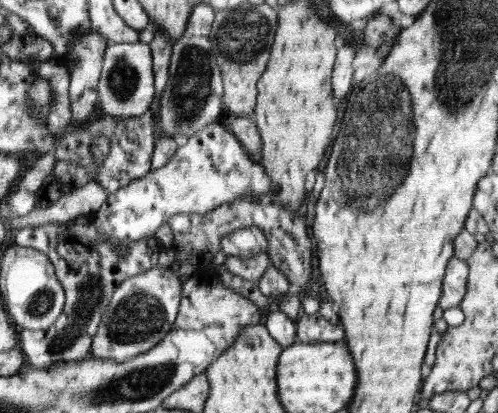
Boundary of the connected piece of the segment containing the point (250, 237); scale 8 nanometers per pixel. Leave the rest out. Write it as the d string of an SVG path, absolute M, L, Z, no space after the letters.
M246 227L223 236L221 250L230 257L252 257L266 252L268 246L258 227Z

